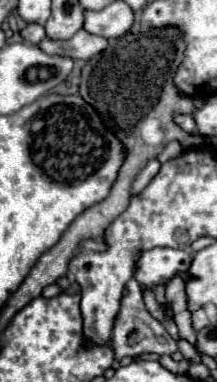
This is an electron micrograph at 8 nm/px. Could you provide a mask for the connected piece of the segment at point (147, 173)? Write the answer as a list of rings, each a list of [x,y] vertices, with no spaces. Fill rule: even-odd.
[[[151,159],[151,161],[137,173],[137,177],[135,177],[133,185],[131,185],[131,195],[137,195],[141,189],[145,189],[145,185],[149,185],[149,181],[157,175],[159,167],[161,167],[161,163],[159,163],[157,159]]]

